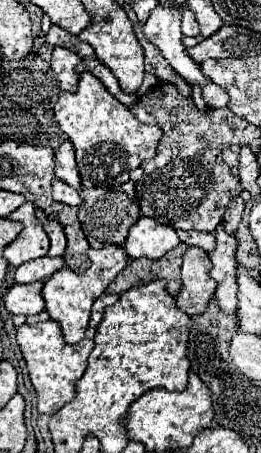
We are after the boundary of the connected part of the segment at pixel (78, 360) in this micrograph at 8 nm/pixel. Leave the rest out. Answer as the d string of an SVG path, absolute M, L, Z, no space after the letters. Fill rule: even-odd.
M53 319L37 325L21 325L17 329L17 343L21 347L21 353L27 363L27 371L31 377L31 383L37 391L37 409L39 413L53 415L57 413L65 403L69 403L75 397L75 383L83 377L87 369L87 357L93 349L93 339L81 339L75 345L69 345L63 341L61 325Z

